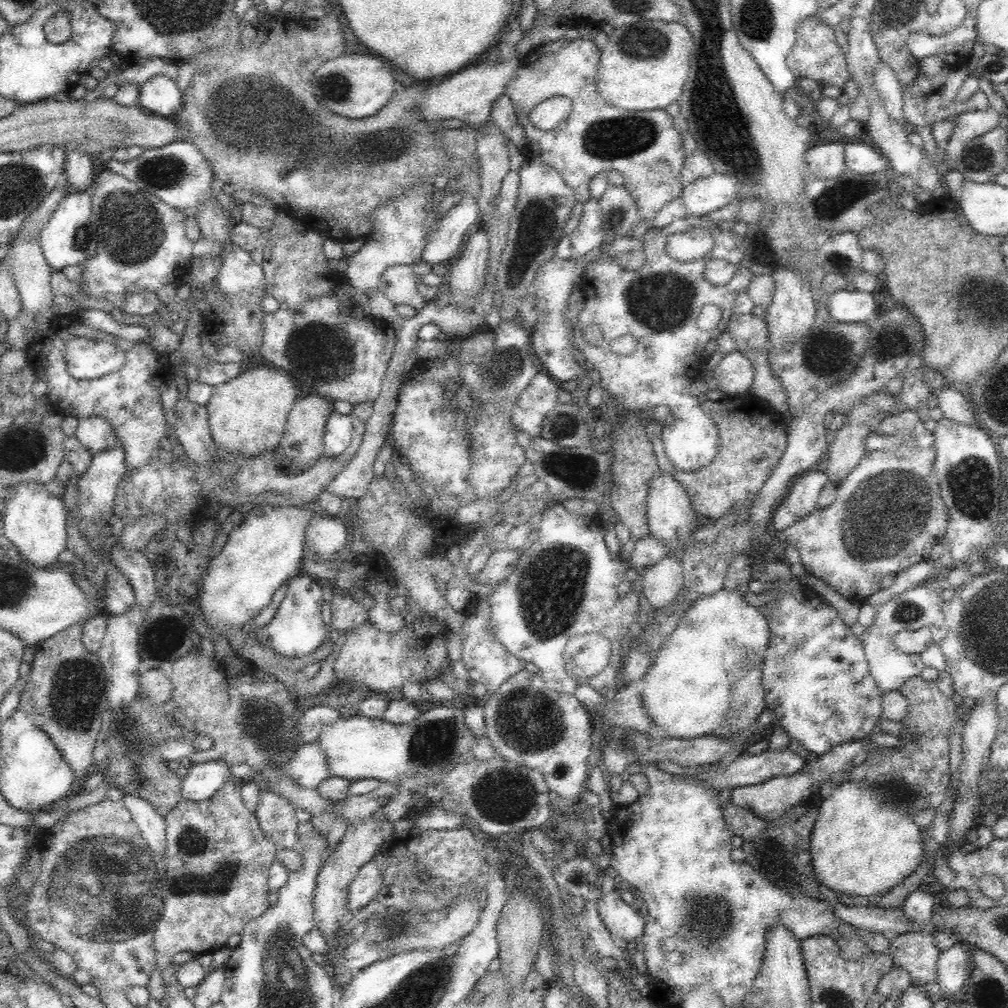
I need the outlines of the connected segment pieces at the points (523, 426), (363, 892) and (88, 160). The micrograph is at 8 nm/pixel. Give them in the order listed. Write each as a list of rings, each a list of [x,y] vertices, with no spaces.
[[[537,372],[520,392],[512,408],[512,424],[520,432],[526,432],[532,440],[540,438],[541,422],[558,403],[558,382],[548,372]]]
[[[373,858],[360,867],[348,888],[347,903],[345,904],[348,912],[356,914],[361,908],[370,904],[370,900],[381,887],[381,876],[381,870]]]
[[[80,151],[65,152],[63,184],[70,192],[89,191],[95,175],[92,156]]]

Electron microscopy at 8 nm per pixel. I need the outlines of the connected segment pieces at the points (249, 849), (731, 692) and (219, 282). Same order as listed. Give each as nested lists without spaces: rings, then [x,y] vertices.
[[[230,776],[212,798],[200,802],[182,799],[165,816],[168,846],[164,857],[166,876],[163,876],[163,886],[166,897],[162,917],[156,923],[153,934],[155,966],[160,969],[160,974],[179,952],[190,951],[201,955],[224,947],[230,936],[241,934],[244,925],[264,914],[272,903],[268,876],[278,850],[275,844],[264,836],[255,813],[250,812],[244,805],[240,795],[240,788],[244,783],[245,781]]]
[[[744,589],[732,590],[718,590],[710,596],[704,596],[697,600],[688,612],[686,612],[683,618],[680,620],[676,630],[672,632],[666,638],[663,646],[656,652],[653,657],[652,664],[648,668],[648,672],[641,682],[641,696],[642,696],[642,707],[644,711],[650,717],[651,722],[663,730],[664,734],[669,737],[676,738],[700,738],[700,736],[713,736],[714,738],[723,738],[724,740],[730,740],[738,744],[738,748],[742,748],[745,743],[746,736],[752,732],[758,716],[762,714],[763,710],[766,709],[766,690],[762,686],[762,660],[764,660],[764,654],[768,649],[768,642],[770,640],[770,625],[766,621],[766,616],[760,608],[756,608],[750,605],[744,600]]]
[[[231,240],[224,242],[220,255],[222,266],[213,285],[220,293],[238,294],[265,286],[263,268],[240,245]]]

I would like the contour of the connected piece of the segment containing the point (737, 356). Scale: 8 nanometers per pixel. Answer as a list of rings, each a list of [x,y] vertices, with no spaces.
[[[738,351],[725,354],[713,370],[713,378],[727,396],[741,396],[749,392],[753,374],[750,359]]]

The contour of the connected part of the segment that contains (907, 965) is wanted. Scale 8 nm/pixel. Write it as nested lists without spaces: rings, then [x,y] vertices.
[[[904,932],[898,937],[891,936],[887,952],[892,955],[897,967],[905,968],[911,976],[911,986],[920,987],[935,982],[937,958],[941,951],[935,947],[932,934],[921,932]]]

